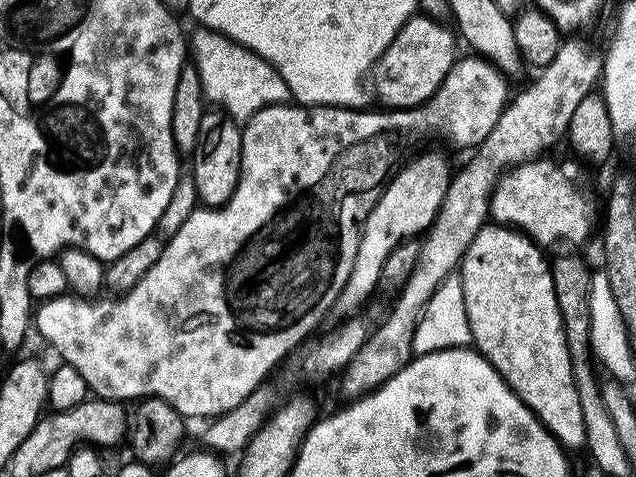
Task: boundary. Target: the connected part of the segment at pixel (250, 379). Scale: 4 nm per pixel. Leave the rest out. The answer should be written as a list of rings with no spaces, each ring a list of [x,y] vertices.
[[[478,55],[470,56],[460,56],[449,71],[449,75],[445,75],[439,90],[422,105],[410,111],[363,113],[365,111],[356,111],[354,108],[333,105],[305,106],[298,103],[267,105],[260,109],[242,126],[241,179],[237,183],[237,191],[222,207],[218,209],[197,207],[194,209],[189,215],[189,219],[185,219],[185,223],[181,223],[178,231],[170,234],[157,263],[145,271],[143,277],[133,288],[115,299],[111,306],[94,305],[96,303],[94,300],[74,295],[54,297],[42,302],[36,313],[34,310],[34,332],[36,329],[49,344],[59,345],[60,358],[58,360],[62,364],[73,367],[96,398],[116,403],[128,403],[127,401],[135,403],[145,397],[160,397],[162,401],[172,405],[184,419],[192,419],[191,417],[214,419],[228,413],[230,409],[235,409],[258,385],[264,384],[270,378],[267,376],[278,367],[279,360],[286,353],[293,352],[292,354],[294,354],[308,340],[306,337],[326,319],[327,312],[330,314],[334,310],[338,296],[341,295],[341,291],[353,271],[353,263],[357,259],[359,250],[359,240],[363,234],[363,225],[373,211],[377,199],[383,194],[383,186],[404,164],[405,158],[412,152],[410,149],[414,145],[421,144],[434,129],[443,129],[444,135],[451,137],[452,143],[457,148],[471,151],[475,146],[481,144],[485,135],[489,135],[489,131],[493,131],[493,127],[497,127],[497,119],[506,109],[509,100],[508,78],[502,69],[498,69],[490,61]]]

